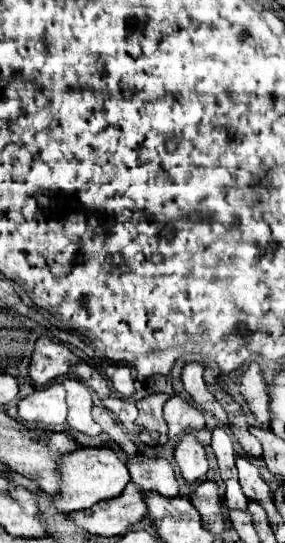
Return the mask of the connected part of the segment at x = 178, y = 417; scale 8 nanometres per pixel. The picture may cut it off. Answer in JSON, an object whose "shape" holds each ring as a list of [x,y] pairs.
{"shape":[[[171,396],[163,406],[163,414],[165,414],[165,422],[169,424],[169,438],[181,436],[191,430],[199,430],[205,424],[203,412],[191,406],[181,396]]]}

